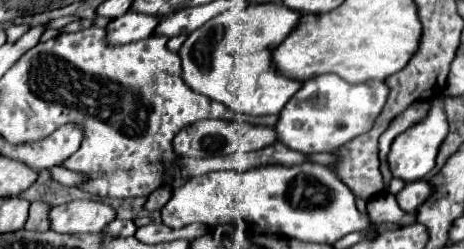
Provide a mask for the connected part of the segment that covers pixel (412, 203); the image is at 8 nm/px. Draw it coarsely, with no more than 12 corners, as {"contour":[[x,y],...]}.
{"contour":[[428,181],[406,183],[396,195],[404,211],[416,213],[432,193]]}

